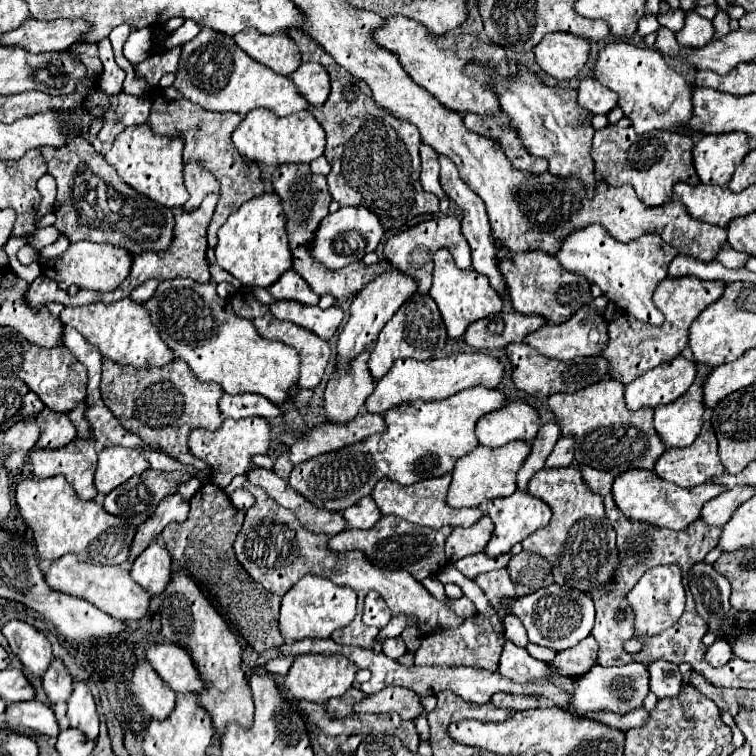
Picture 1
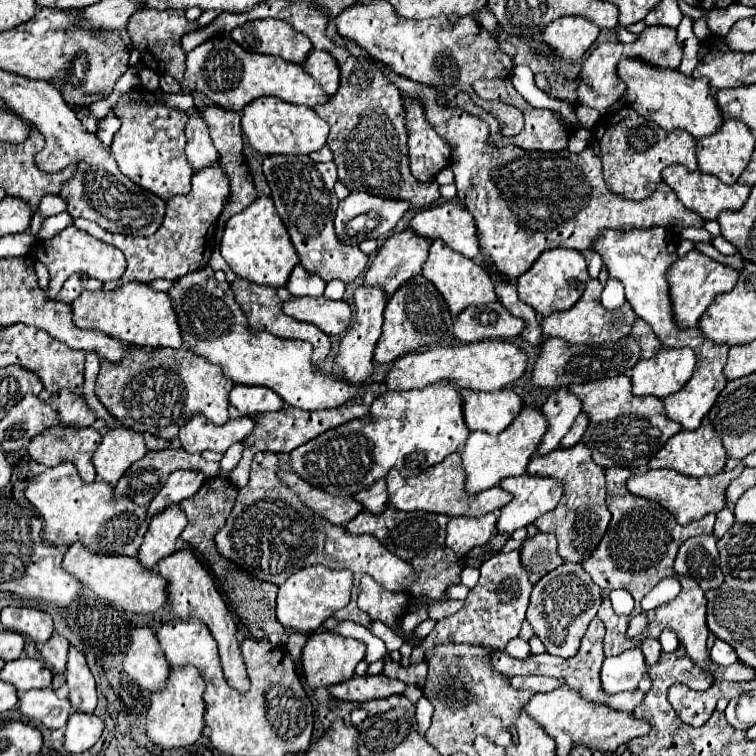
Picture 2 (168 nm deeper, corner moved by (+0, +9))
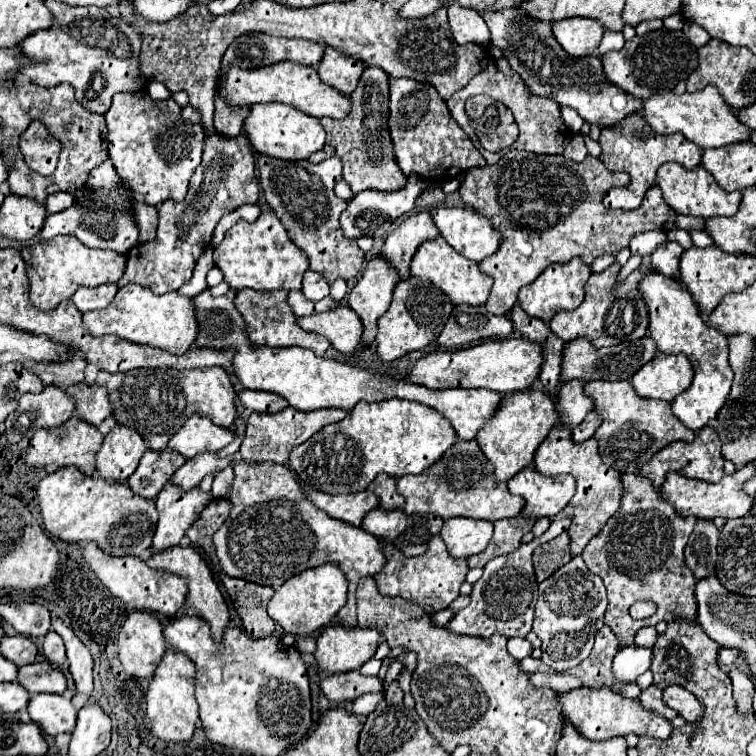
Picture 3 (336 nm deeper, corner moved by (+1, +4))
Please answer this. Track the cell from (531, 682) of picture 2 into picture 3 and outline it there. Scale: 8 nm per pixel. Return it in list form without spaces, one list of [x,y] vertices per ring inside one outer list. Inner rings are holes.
[[[556,672],[554,674],[534,674],[532,680],[540,680],[540,686],[552,686],[554,690],[558,690],[558,694],[564,694],[568,690],[582,686],[580,678],[570,676],[566,672],[562,672],[562,674],[556,674]]]

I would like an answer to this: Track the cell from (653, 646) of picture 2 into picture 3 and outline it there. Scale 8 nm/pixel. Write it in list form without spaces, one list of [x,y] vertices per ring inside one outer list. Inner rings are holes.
[[[642,628],[642,630],[638,630],[634,642],[636,642],[638,646],[654,646],[656,636],[658,636],[656,628]]]

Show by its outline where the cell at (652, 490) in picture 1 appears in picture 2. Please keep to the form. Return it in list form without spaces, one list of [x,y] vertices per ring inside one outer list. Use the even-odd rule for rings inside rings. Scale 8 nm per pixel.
[[[737,467],[733,471],[721,471],[713,477],[685,477],[677,471],[671,471],[671,469],[659,469],[659,471],[645,471],[645,473],[637,473],[633,477],[627,479],[627,489],[631,495],[635,497],[643,497],[643,499],[651,499],[659,505],[663,505],[669,513],[675,515],[675,519],[681,523],[681,525],[687,525],[687,523],[693,523],[701,517],[705,517],[707,513],[719,513],[723,507],[725,507],[725,489],[727,485],[739,477],[739,473],[743,471],[743,467]]]

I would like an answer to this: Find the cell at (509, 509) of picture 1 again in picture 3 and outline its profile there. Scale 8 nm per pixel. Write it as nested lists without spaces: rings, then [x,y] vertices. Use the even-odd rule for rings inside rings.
[[[526,466],[508,480],[508,490],[526,500],[522,516],[554,518],[572,500],[576,484],[568,474],[544,476],[534,466]]]

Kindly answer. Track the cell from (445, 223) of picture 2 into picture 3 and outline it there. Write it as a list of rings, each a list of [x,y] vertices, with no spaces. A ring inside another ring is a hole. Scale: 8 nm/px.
[[[434,208],[432,220],[456,252],[476,262],[494,254],[504,242],[502,232],[492,226],[490,218],[472,208]]]

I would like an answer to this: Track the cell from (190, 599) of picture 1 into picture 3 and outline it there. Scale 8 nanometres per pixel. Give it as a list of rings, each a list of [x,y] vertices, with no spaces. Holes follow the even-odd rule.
[[[172,546],[172,548],[166,548],[162,552],[154,552],[146,560],[146,564],[152,566],[152,568],[168,570],[168,572],[174,572],[174,574],[186,578],[186,582],[188,582],[188,602],[192,602],[194,612],[200,614],[200,618],[204,618],[212,626],[212,636],[214,636],[216,642],[220,642],[222,632],[230,622],[230,612],[228,612],[228,606],[224,602],[224,596],[222,596],[216,580],[212,578],[212,572],[210,572],[206,560],[200,556],[200,550],[194,548],[194,546],[184,546],[184,548],[182,546]]]

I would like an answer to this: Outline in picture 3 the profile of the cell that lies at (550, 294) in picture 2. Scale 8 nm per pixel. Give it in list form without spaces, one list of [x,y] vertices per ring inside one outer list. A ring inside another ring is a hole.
[[[572,258],[572,262],[564,266],[548,266],[548,270],[544,270],[532,284],[520,290],[518,304],[524,308],[524,312],[528,312],[528,316],[550,322],[556,312],[574,310],[584,302],[584,284],[590,274],[592,270],[582,258]]]

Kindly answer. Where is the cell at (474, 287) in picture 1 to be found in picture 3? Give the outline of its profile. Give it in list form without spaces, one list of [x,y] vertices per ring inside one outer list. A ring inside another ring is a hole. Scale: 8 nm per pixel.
[[[442,236],[436,240],[426,240],[418,246],[416,256],[412,258],[410,264],[410,274],[418,278],[428,278],[432,284],[444,290],[454,304],[470,304],[470,306],[484,304],[492,288],[492,278],[482,274],[474,260],[468,260],[462,254],[458,254]]]

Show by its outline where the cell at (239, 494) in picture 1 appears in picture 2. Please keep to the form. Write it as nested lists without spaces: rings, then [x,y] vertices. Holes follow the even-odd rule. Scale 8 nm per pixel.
[[[343,405],[343,407],[335,407],[335,409],[323,409],[323,411],[303,411],[303,409],[295,409],[295,407],[283,407],[281,411],[277,413],[261,413],[257,417],[257,425],[253,429],[253,437],[247,437],[245,443],[249,445],[249,449],[243,451],[243,457],[241,457],[241,463],[229,471],[229,479],[231,483],[241,489],[241,485],[247,485],[249,481],[249,467],[251,467],[251,461],[253,461],[253,455],[257,451],[279,451],[279,453],[291,453],[293,449],[305,445],[307,441],[315,439],[317,435],[329,431],[329,429],[335,429],[339,425],[345,425],[353,419],[359,419],[359,417],[365,417],[369,413],[369,407],[365,405]]]

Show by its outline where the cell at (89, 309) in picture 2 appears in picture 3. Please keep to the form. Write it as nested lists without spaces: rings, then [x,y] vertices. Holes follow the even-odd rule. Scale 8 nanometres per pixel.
[[[128,284],[128,286],[120,288],[110,306],[86,312],[84,326],[88,326],[90,334],[96,334],[96,336],[116,334],[128,342],[162,346],[164,350],[168,350],[172,354],[188,352],[198,334],[194,300],[190,296],[182,296],[178,292],[168,292],[164,296],[156,296],[152,290],[148,290],[144,286],[136,286],[136,284]]]

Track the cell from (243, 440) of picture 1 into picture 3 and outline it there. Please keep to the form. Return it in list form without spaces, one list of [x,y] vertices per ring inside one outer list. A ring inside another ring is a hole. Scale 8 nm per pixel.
[[[192,414],[184,420],[182,428],[168,440],[168,446],[186,458],[200,452],[218,452],[234,440],[232,430],[216,426],[212,420],[200,414]]]

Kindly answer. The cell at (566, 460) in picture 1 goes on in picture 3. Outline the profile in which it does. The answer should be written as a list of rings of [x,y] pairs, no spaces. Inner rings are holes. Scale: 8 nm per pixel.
[[[592,410],[592,412],[582,420],[582,424],[578,424],[578,426],[572,430],[574,442],[580,444],[580,442],[592,438],[594,432],[596,432],[596,428],[598,428],[600,424],[602,424],[602,416],[600,416],[596,410]]]

